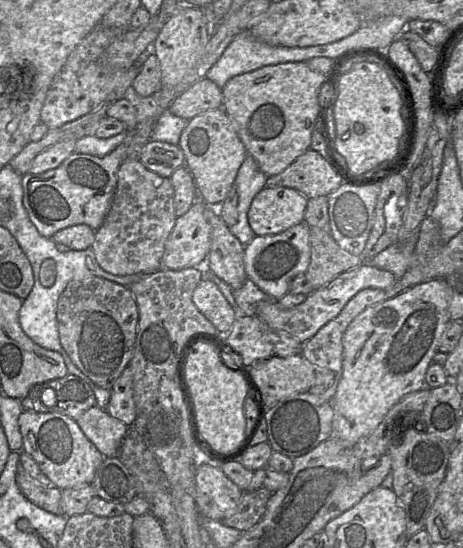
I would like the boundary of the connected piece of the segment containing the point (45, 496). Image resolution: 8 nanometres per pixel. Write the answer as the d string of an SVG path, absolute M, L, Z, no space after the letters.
M18 461L16 483L22 494L38 507L55 515L62 515L61 490L54 485L43 485L33 479Z

